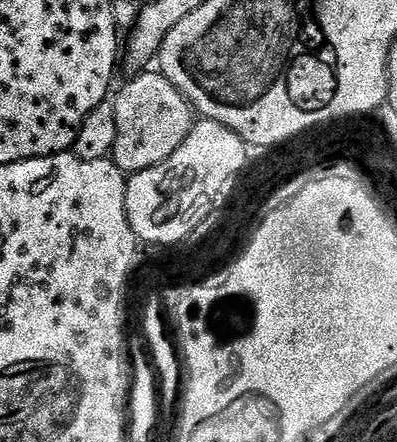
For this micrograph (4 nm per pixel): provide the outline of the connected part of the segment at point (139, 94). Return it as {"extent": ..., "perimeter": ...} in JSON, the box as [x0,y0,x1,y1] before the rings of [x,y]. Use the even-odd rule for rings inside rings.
{"extent":[111,70,197,174],"perimeter":[[[143,70],[132,75],[135,77],[113,96],[117,114],[117,142],[111,156],[124,174],[149,170],[168,160],[173,150],[177,150],[177,146],[189,138],[192,126],[197,123],[196,113],[181,90],[177,90],[177,86],[173,86],[173,82],[169,82],[162,71],[151,71]]]}

